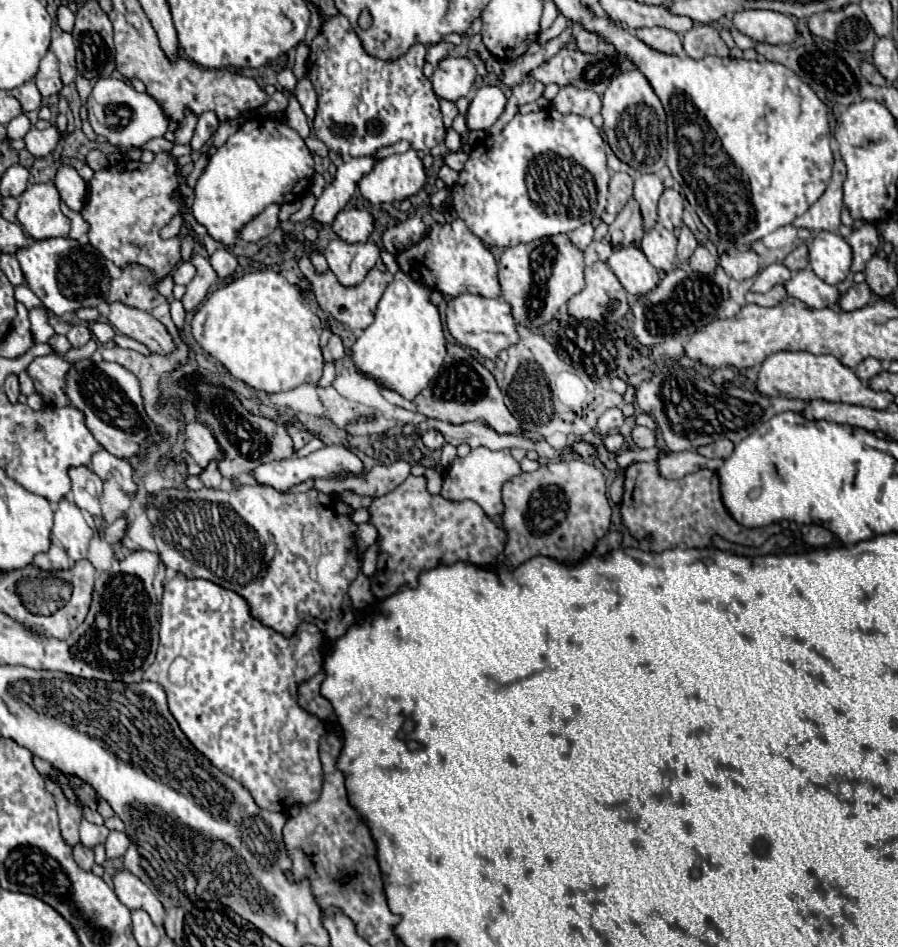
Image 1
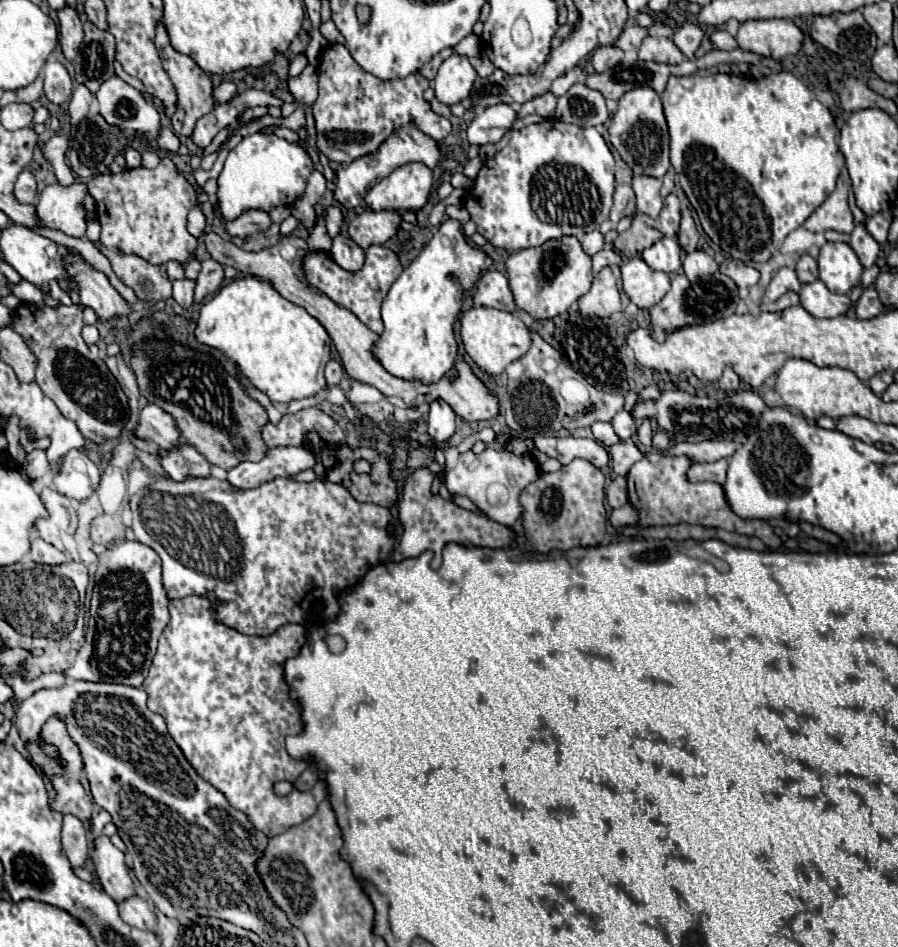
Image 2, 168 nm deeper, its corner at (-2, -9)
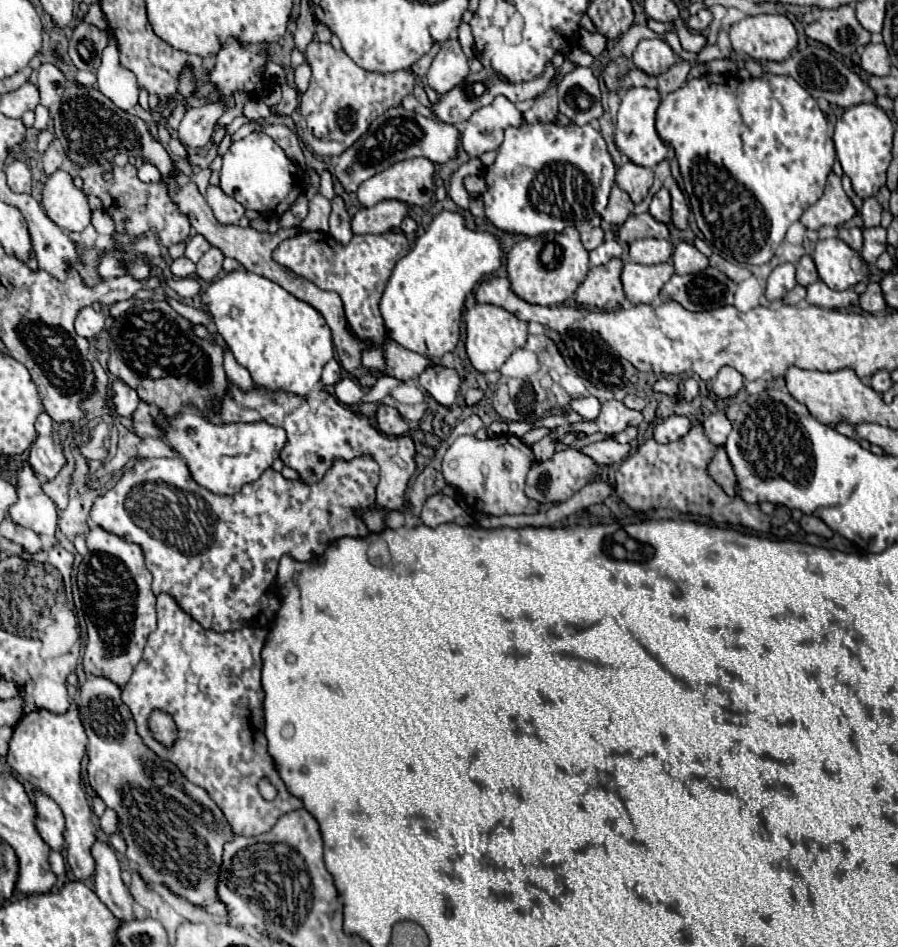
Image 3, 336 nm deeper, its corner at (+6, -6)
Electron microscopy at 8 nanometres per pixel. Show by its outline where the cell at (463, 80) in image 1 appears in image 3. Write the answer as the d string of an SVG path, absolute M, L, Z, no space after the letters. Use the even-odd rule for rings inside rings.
M450 38L442 44L440 52L432 60L432 66L426 74L426 82L438 94L450 92L468 76L468 58L464 56L456 38Z

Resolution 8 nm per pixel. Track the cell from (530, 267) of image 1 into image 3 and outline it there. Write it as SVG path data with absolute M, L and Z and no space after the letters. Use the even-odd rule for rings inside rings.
M566 228L558 234L550 232L536 238L524 238L514 244L506 256L508 278L512 292L522 300L538 306L558 306L568 300L588 274L588 252L582 248L576 228Z

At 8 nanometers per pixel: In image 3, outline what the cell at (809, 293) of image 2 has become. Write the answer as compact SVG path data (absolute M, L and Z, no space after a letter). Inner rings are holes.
M822 280L810 284L806 294L806 302L820 306L820 308L830 308L830 310L842 310L842 308L850 308L858 304L858 294L850 288L844 292L838 290L830 290Z

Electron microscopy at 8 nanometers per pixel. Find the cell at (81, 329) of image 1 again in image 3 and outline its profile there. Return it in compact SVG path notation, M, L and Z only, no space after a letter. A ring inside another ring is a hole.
M90 306L82 308L82 312L78 312L76 318L76 332L88 340L92 340L102 328L104 328L104 314L92 310Z

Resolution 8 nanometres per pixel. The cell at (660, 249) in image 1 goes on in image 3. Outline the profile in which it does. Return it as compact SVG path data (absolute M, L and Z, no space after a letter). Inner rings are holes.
M642 238L630 244L630 260L638 264L662 264L672 260L672 244L662 238Z

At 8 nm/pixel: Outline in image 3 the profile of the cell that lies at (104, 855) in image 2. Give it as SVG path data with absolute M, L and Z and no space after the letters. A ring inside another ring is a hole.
M74 706L68 708L64 714L54 714L50 710L34 710L24 716L18 726L14 728L10 750L8 750L8 764L10 768L28 780L36 790L52 798L66 816L66 852L68 864L78 880L92 878L96 874L96 860L92 856L92 846L98 840L98 828L92 822L92 810L86 802L86 794L82 790L80 780L80 764L86 756L86 734L80 724L78 710Z

